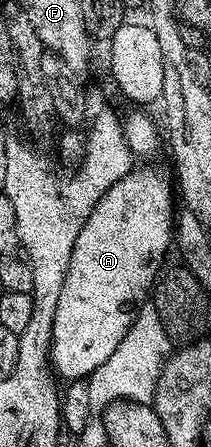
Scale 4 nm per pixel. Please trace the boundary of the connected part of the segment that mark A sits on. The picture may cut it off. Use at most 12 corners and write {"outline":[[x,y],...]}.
{"outline":[[149,164],[79,228],[49,361],[88,379],[174,245],[174,183]]}

